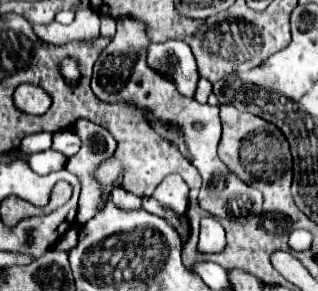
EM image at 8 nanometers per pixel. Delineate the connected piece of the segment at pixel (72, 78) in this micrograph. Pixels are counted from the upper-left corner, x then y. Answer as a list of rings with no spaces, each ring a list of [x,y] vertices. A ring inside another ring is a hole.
[[[65,58],[65,60],[59,64],[59,70],[61,70],[61,76],[63,76],[65,84],[69,84],[71,88],[77,88],[77,86],[79,86],[79,82],[81,82],[81,72],[79,72],[77,60]]]

